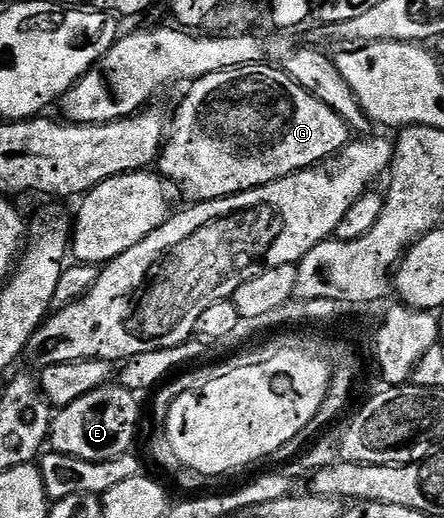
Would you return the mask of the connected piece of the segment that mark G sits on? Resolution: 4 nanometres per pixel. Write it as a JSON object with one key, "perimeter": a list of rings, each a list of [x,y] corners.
{"perimeter":[[[269,62],[249,63],[243,67],[233,67],[232,69],[224,69],[216,73],[208,73],[189,84],[190,92],[183,97],[182,104],[179,105],[178,112],[174,115],[174,128],[172,126],[169,128],[168,138],[165,140],[164,146],[156,160],[157,174],[173,184],[175,188],[182,187],[183,193],[188,197],[187,200],[223,199],[253,187],[263,187],[272,181],[292,174],[294,171],[310,169],[323,161],[329,160],[337,155],[347,143],[351,142],[352,132],[349,125],[335,111],[328,109],[328,105],[324,105],[324,101],[316,101],[316,97],[312,97],[312,93],[300,89],[300,85],[296,85],[296,81],[292,81],[292,77],[288,77],[281,66],[270,66]]]}

